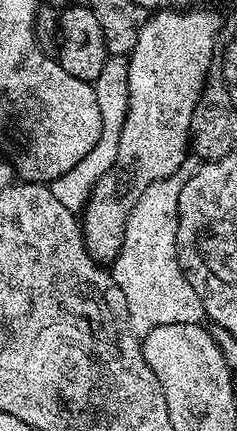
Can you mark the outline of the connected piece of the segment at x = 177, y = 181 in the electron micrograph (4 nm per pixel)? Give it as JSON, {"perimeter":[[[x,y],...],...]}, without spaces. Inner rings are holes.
{"perimeter":[[[185,171],[175,172],[167,180],[152,182],[140,194],[125,226],[120,254],[112,262],[110,273],[128,304],[129,325],[140,338],[158,326],[199,324],[206,316],[178,258],[178,207],[186,177]]]}

